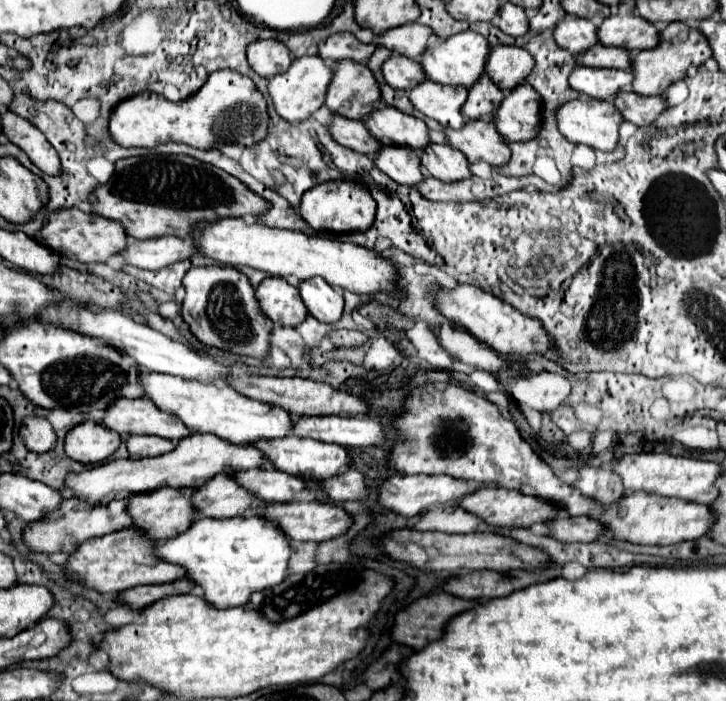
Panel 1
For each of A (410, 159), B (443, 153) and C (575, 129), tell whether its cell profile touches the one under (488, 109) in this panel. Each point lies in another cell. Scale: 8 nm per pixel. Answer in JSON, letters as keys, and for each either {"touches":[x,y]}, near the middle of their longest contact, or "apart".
{"A":"apart","B":"apart","C":"apart"}

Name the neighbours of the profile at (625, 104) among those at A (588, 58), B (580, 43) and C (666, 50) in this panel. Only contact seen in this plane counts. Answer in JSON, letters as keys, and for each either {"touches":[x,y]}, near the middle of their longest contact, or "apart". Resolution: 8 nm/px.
{"A":"apart","B":"apart","C":{"touches":[645,95]}}

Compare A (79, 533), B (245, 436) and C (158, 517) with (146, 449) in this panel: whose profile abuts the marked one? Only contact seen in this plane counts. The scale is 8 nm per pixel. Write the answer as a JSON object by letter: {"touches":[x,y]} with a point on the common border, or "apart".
{"A":"apart","B":"apart","C":"apart"}

